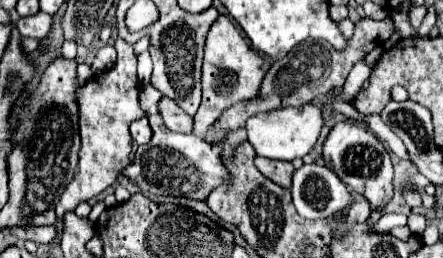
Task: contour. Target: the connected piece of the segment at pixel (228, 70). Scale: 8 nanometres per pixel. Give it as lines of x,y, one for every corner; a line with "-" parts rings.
220,16
206,38
204,46
204,64
202,64
202,104
194,116
194,134
204,136
206,128
216,122
216,118
226,110
226,106
232,106
240,100
250,100
258,94
260,82
268,70
268,62
260,58
240,36
236,26
228,16

